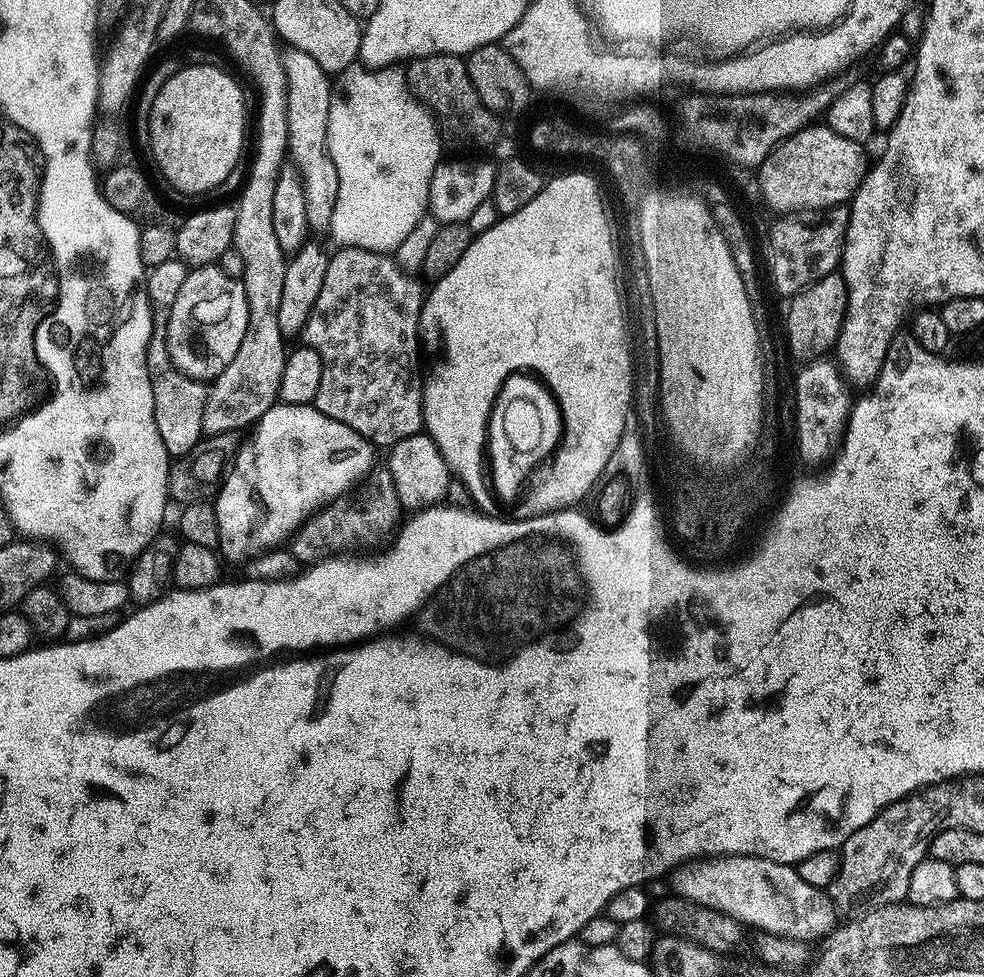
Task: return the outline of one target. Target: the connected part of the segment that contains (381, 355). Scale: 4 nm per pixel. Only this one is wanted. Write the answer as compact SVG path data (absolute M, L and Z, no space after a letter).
M340 248L336 253L333 251L328 258L326 278L322 278L322 291L318 293L318 302L314 302L312 313L302 333L303 343L309 348L316 348L322 358L322 383L318 386L318 394L314 401L316 408L322 410L322 414L350 426L350 430L362 434L362 438L366 438L380 450L387 450L393 444L402 442L402 438L415 436L424 428L425 377L422 375L422 368L420 372L420 356L422 357L420 311L424 305L426 292L425 289L420 289L421 281L416 279L415 275L403 272L391 255L361 248Z

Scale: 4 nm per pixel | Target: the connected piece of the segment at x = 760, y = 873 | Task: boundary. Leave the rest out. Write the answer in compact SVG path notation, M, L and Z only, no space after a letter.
M708 854L703 858L688 859L684 861L683 864L679 865L671 873L670 876L670 888L675 895L680 896L683 900L689 900L692 904L701 904L706 906L710 910L718 910L722 914L726 914L730 918L734 918L742 926L748 926L750 924L754 930L761 930L764 932L773 932L779 936L789 936L795 940L802 940L805 942L812 942L812 939L817 936L817 938L823 938L832 931L833 928L837 927L838 919L836 920L836 910L838 910L837 905L831 895L825 889L815 888L803 879L799 871L791 864L783 864L782 862L770 862L766 858L758 858L757 856L738 856L735 854Z

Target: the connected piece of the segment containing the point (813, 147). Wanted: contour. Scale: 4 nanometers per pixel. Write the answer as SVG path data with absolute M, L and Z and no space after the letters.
M816 127L795 132L759 165L762 187L768 192L771 204L780 204L780 208L812 208L812 204L831 208L851 201L859 190L864 173L870 167L869 161L864 161L865 145L858 140L842 138L833 128Z

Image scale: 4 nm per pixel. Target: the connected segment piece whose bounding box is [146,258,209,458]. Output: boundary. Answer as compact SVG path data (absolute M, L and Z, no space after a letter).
M173 258L147 269L146 272L148 299L152 301L152 333L146 362L154 390L154 422L158 426L158 434L162 434L162 446L166 446L168 455L172 458L184 455L187 457L195 453L197 444L205 435L202 414L206 410L209 385L203 380L195 380L179 372L168 349L170 310L174 306L174 298L178 298L178 290L182 290L182 282L186 282L189 271L189 265L183 260Z

